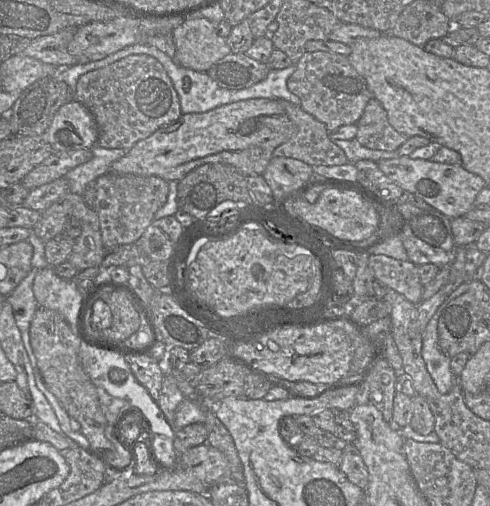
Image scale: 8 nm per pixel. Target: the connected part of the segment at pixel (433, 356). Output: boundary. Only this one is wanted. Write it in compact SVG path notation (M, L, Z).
M464 282L456 288L440 305L428 322L423 333L422 357L426 368L438 391L448 393L458 383L458 378L450 368L451 358L445 355L438 345L438 320L447 304L469 289L469 283Z

